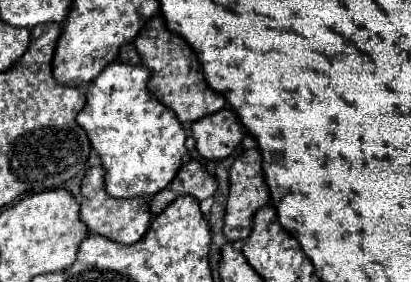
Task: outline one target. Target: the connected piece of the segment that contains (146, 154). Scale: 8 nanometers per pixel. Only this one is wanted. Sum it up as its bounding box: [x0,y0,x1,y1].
[78,63,186,197]

